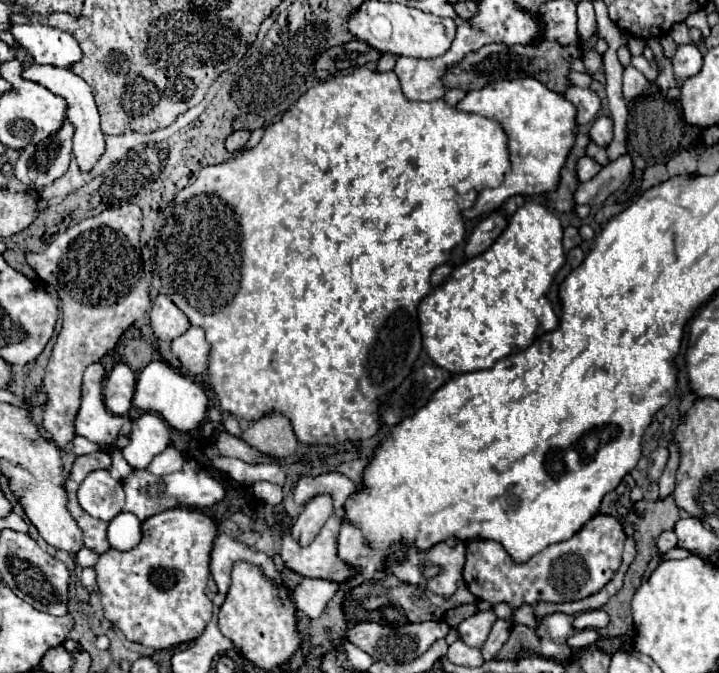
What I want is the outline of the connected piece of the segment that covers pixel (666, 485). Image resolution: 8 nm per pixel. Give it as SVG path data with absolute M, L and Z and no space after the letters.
M670 443L670 459L668 459L668 463L666 463L666 469L664 469L664 473L662 473L662 477L660 477L660 481L658 481L658 487L660 487L660 497L664 499L664 497L668 497L668 495L672 495L672 491L674 491L674 475L676 475L676 469L678 469L678 463L680 463L680 455L678 455L678 449L676 449L676 445L672 445Z

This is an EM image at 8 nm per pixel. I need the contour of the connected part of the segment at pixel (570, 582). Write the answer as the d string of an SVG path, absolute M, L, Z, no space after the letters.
M598 513L574 537L546 547L522 565L516 565L496 541L468 541L464 581L476 599L492 605L506 603L512 609L534 605L538 601L566 603L586 599L598 593L618 571L624 539L626 533L616 517Z

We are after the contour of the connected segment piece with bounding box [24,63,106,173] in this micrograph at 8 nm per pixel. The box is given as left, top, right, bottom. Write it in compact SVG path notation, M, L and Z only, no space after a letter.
M36 63L24 67L24 77L48 87L52 93L66 99L66 105L68 105L66 115L76 127L76 133L74 133L74 159L76 159L82 173L92 171L96 161L104 155L106 143L104 143L104 135L100 131L100 115L98 115L98 109L96 109L96 103L94 103L94 97L92 97L92 91L90 91L88 83L84 79L80 79L78 75L74 75L70 69L60 69L60 67L50 67L50 65L36 65Z

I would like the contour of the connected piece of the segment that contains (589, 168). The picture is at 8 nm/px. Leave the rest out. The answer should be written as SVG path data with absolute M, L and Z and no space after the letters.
M580 157L578 159L578 165L576 165L578 181L590 181L598 171L600 171L600 165L594 163L594 159L590 159L590 157Z

